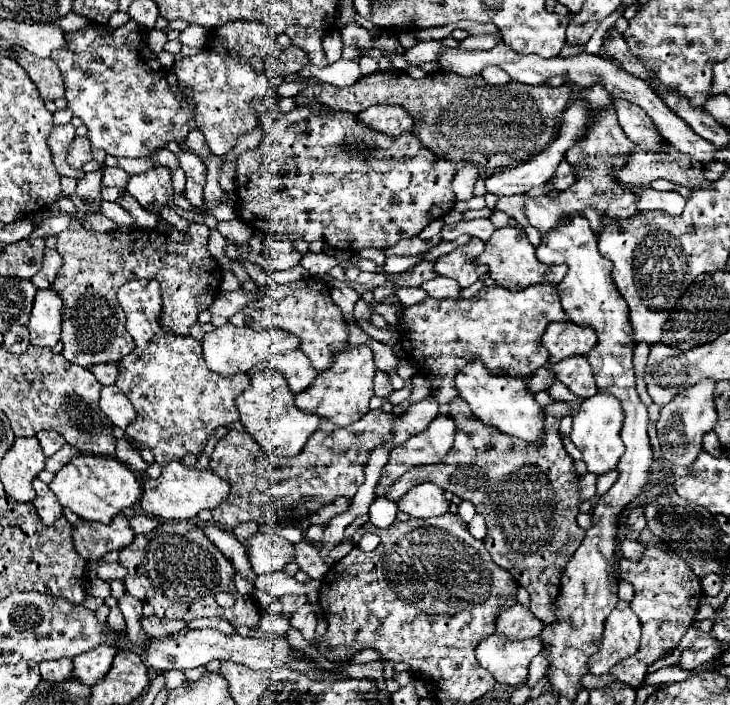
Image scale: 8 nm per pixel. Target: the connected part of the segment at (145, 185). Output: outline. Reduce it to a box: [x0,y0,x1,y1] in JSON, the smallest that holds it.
[126,167,204,223]

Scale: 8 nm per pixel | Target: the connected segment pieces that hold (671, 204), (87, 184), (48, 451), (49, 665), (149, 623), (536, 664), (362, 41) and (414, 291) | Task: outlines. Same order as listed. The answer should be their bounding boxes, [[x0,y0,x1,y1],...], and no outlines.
[[628,185,686,215],[70,167,106,213],[36,431,66,457],[40,657,74,683],[142,617,186,639],[528,651,548,687],[340,23,374,47],[396,287,428,305]]

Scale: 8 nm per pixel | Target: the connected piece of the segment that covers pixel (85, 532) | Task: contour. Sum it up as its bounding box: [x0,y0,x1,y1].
[74,515,134,561]

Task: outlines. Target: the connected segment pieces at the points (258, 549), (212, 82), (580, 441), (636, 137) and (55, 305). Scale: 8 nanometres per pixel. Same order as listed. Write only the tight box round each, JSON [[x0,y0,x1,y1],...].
[[246,533,294,575],[174,21,282,155],[570,393,624,475],[612,97,662,149],[28,289,62,347]]

